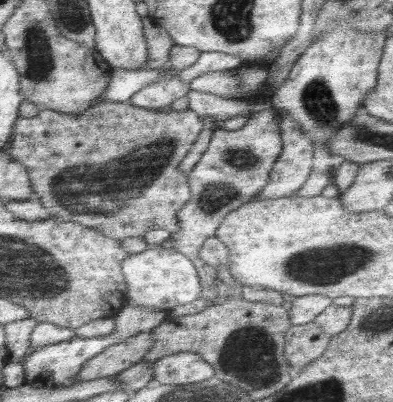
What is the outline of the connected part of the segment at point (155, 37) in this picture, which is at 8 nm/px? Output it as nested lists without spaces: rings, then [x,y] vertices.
[[[148,16],[141,17],[143,23],[143,35],[148,44],[148,61],[140,67],[146,69],[164,68],[170,59],[170,49],[174,47],[173,40],[167,32]]]

